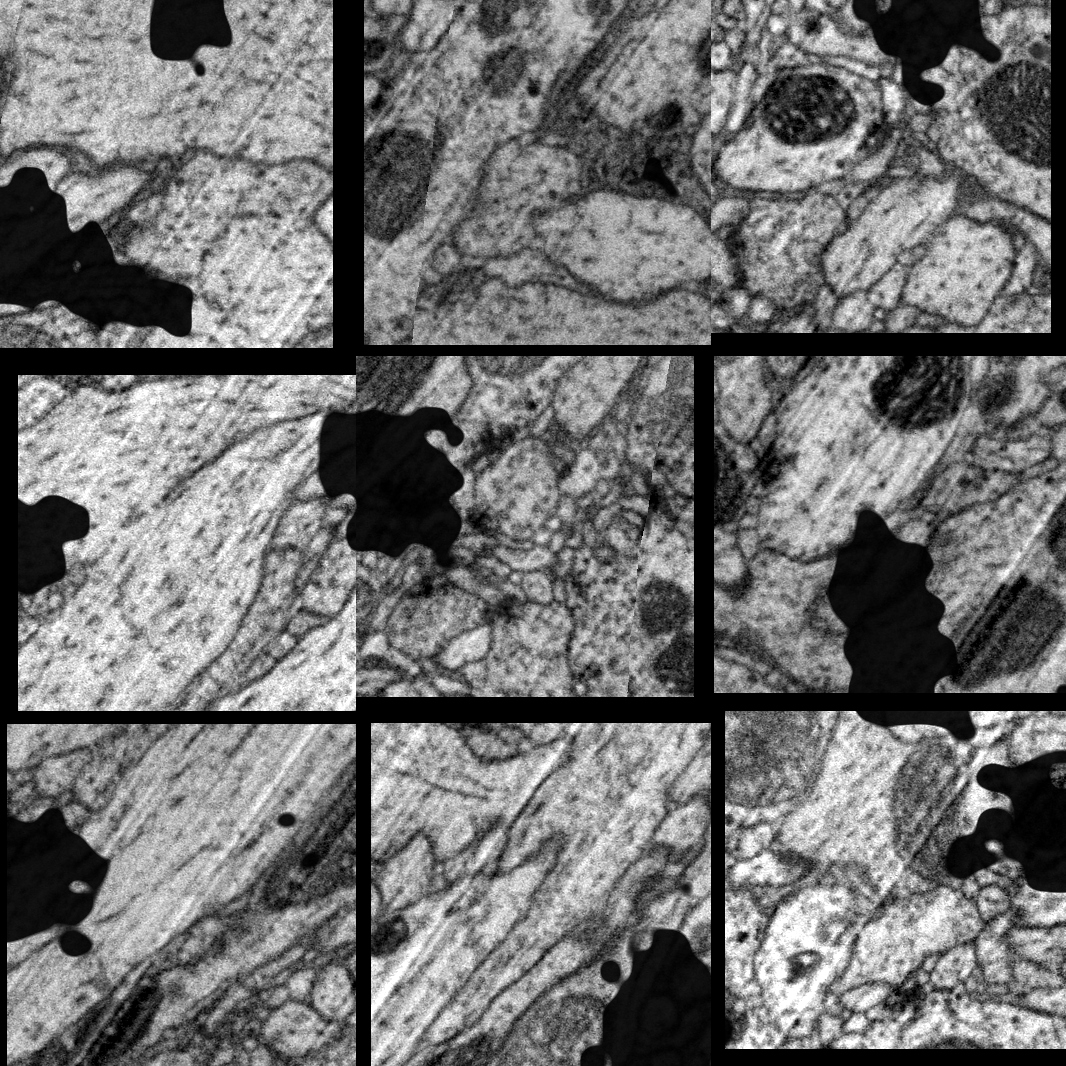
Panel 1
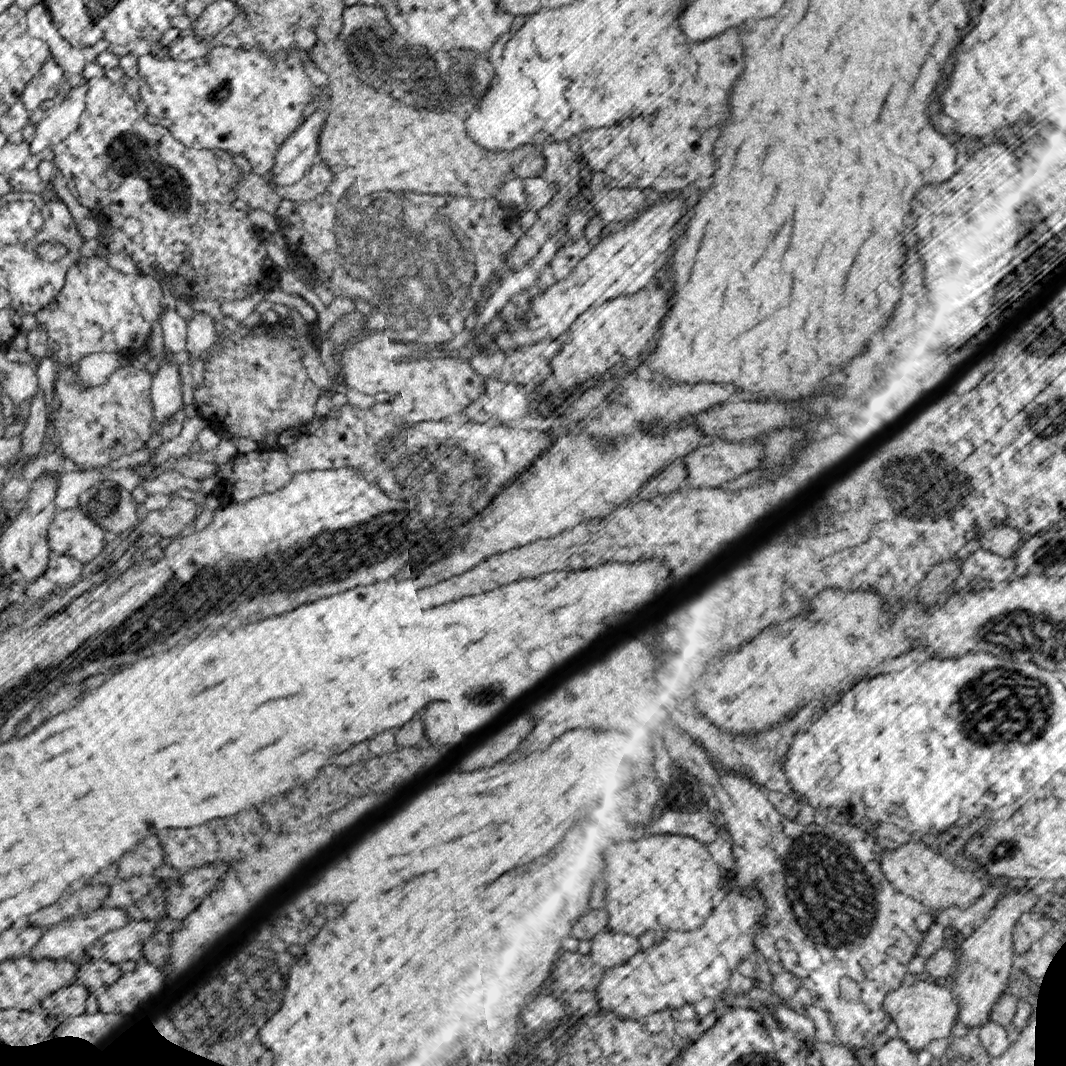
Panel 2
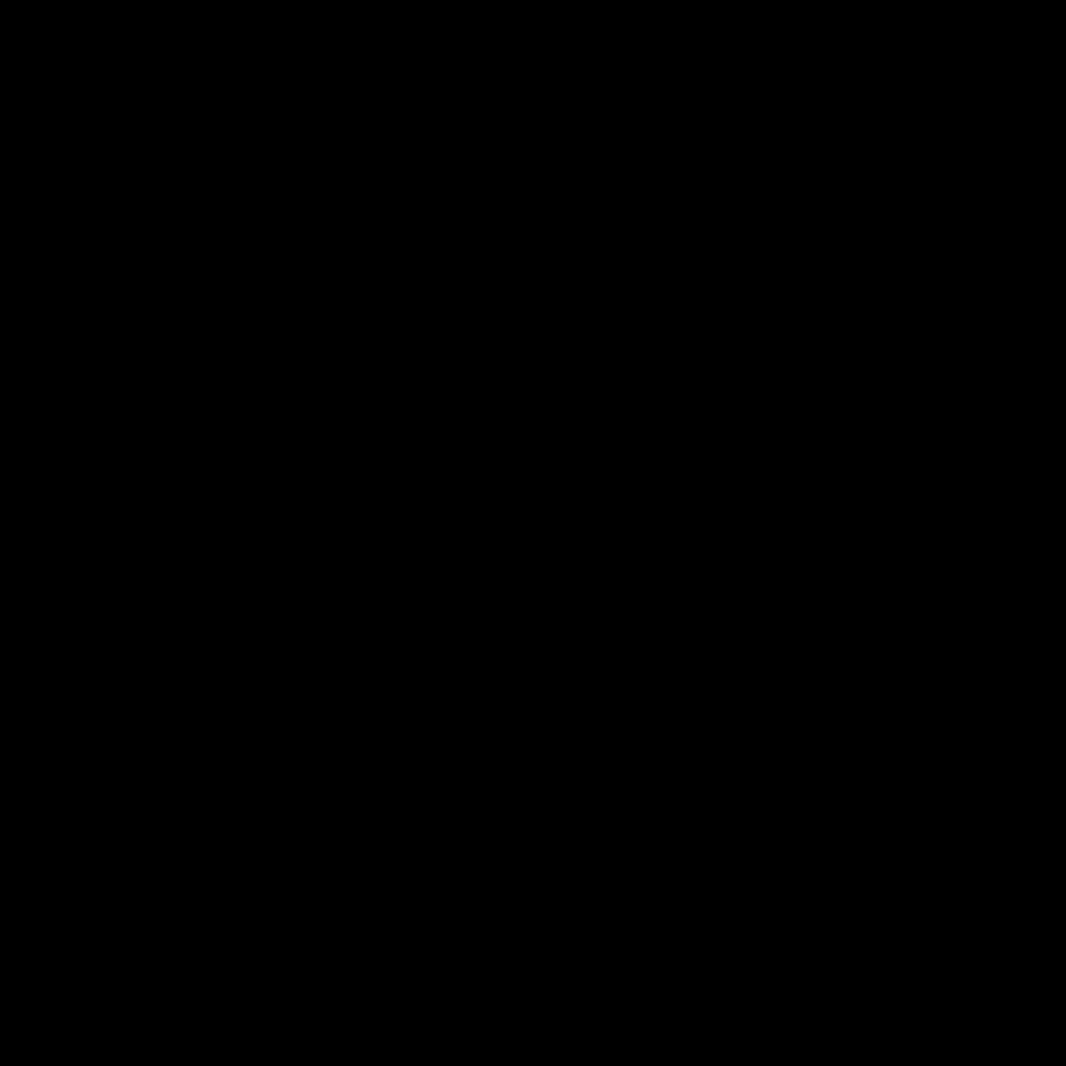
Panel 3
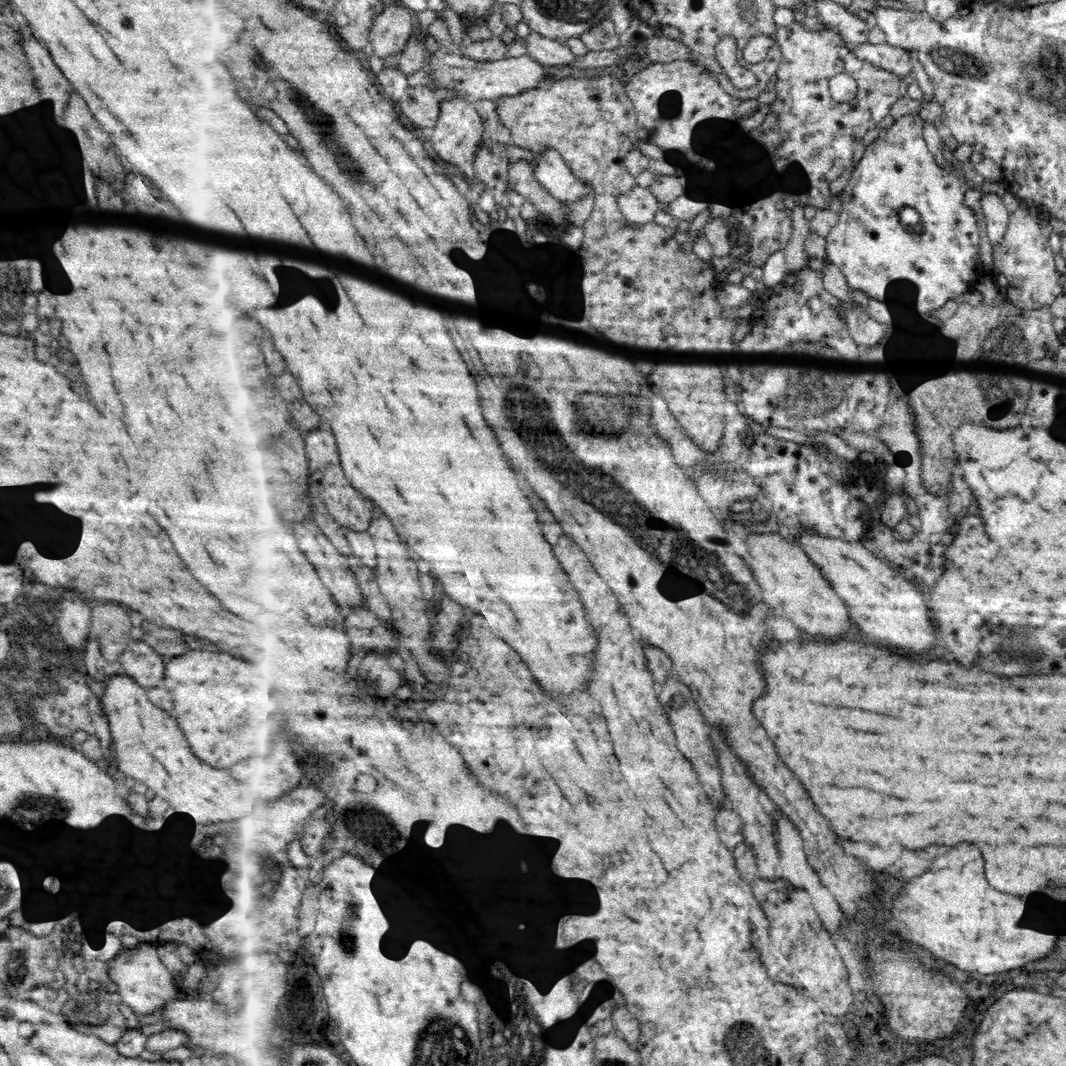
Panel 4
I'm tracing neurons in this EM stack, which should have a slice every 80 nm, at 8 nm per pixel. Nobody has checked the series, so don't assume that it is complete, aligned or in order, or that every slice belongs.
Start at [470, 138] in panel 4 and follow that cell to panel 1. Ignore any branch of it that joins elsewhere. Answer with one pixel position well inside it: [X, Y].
[333, 996]

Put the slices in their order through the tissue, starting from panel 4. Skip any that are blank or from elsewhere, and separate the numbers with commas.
4, 2, 1

